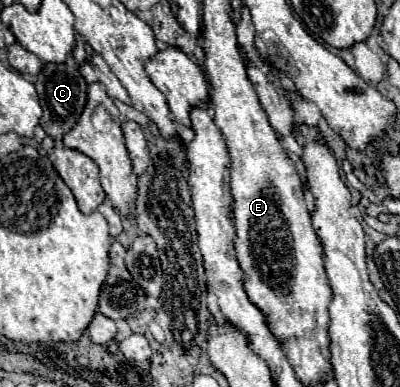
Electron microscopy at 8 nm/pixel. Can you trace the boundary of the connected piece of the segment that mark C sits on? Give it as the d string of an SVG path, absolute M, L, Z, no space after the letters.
M72 61L66 63L46 63L42 71L36 77L36 91L40 97L40 107L42 107L42 119L40 125L44 131L54 137L54 141L62 141L64 133L76 125L84 105L86 105L86 81L80 77L76 65Z

